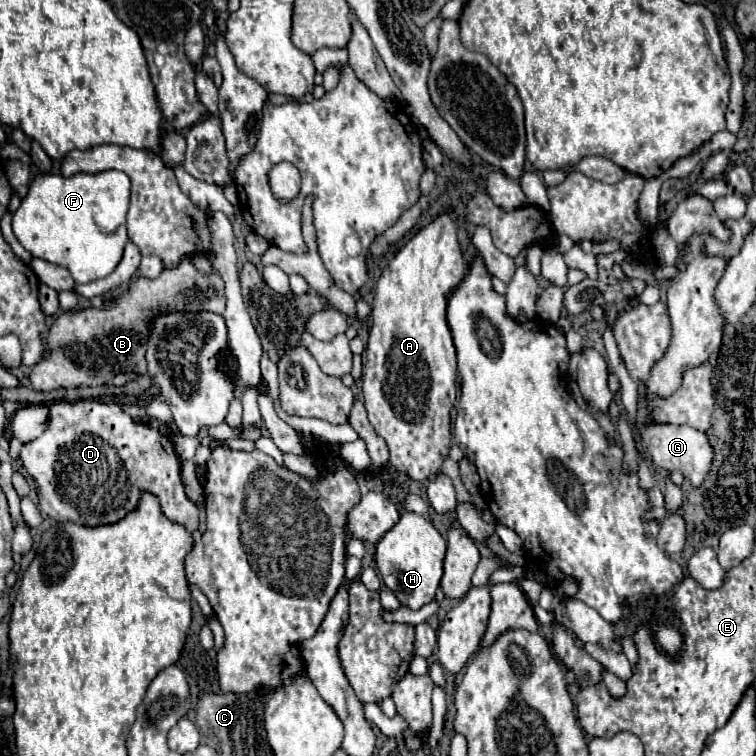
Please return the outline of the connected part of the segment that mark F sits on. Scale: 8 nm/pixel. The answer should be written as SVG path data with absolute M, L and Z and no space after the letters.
M106 170L100 174L74 174L70 178L58 174L36 176L30 184L26 198L14 212L12 230L18 242L32 254L42 256L52 264L60 264L70 270L78 284L86 284L108 276L122 258L122 250L128 242L126 236L126 214L130 202L130 178L118 170Z

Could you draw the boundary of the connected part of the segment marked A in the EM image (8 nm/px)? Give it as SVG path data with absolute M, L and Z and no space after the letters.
M450 208L436 216L428 226L420 228L406 242L406 246L382 270L376 284L362 374L364 406L376 434L388 444L390 464L400 474L406 474L416 482L434 478L452 446L451 410L457 401L458 372L456 348L446 320L446 310L448 294L456 290L466 272L466 260L458 244L458 214Z

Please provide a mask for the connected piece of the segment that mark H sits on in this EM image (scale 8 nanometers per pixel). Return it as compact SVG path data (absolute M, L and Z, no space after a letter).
M404 512L398 524L384 534L376 544L376 564L384 584L396 594L400 604L418 610L434 600L434 592L442 578L442 562L446 554L446 540L424 516Z

